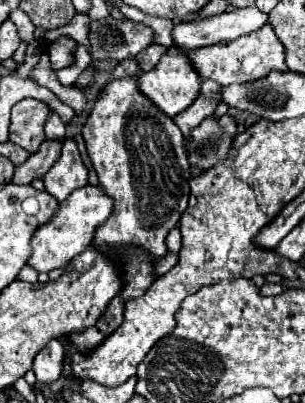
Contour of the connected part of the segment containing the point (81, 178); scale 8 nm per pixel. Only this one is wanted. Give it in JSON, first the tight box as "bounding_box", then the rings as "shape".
{"bounding_box":[43,139,89,201],"shape":[[[65,139],[63,149],[61,149],[61,157],[47,171],[47,175],[43,177],[43,183],[45,183],[45,189],[57,201],[63,201],[65,197],[71,195],[71,191],[87,185],[87,173],[89,171],[81,161],[77,143],[73,139]]]}

